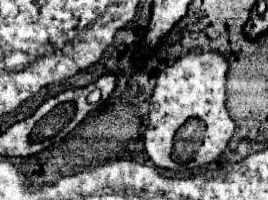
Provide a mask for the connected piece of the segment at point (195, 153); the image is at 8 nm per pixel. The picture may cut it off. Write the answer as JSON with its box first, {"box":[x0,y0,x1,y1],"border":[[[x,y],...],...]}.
{"box":[145,52,235,178],"border":[[[189,52],[161,72],[161,86],[155,86],[145,132],[145,150],[157,168],[187,178],[193,170],[215,162],[223,154],[235,132],[225,108],[227,72],[228,62],[217,52]]]}

